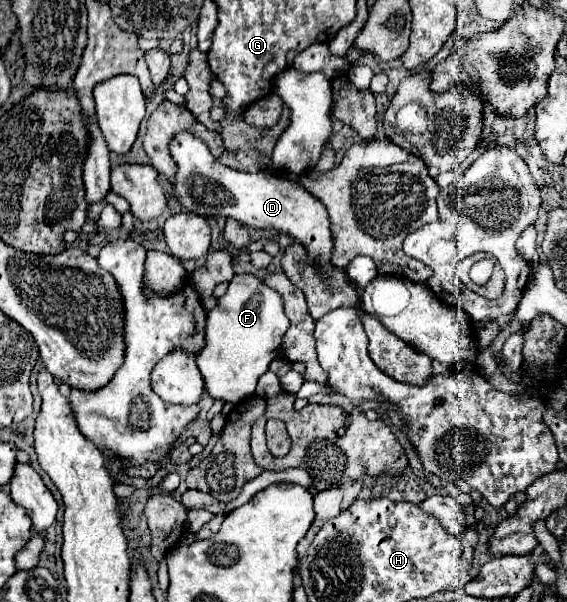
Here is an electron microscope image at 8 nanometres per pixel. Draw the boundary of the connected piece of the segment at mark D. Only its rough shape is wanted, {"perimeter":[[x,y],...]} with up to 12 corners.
{"perimeter":[[188,132],[170,196],[206,218],[274,228],[326,272],[328,212],[302,184],[232,170]]}

